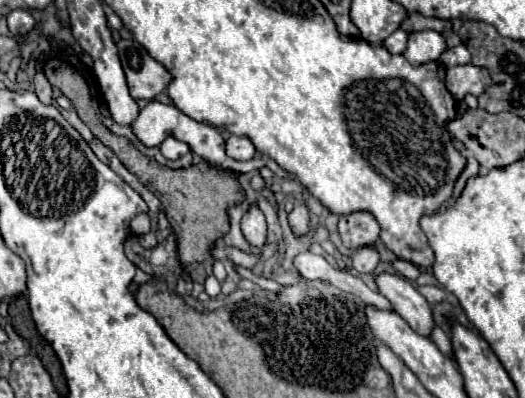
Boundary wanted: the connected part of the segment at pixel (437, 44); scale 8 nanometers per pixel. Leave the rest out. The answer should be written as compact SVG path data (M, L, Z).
M420 31L408 37L408 47L404 57L412 65L424 65L428 61L438 61L446 51L446 39L436 31Z

